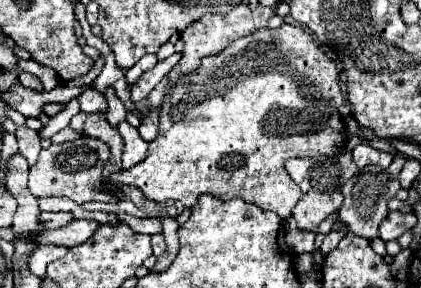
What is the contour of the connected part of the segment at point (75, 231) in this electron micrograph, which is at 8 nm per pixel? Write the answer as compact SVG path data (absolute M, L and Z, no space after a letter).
M75 219L75 221L71 221L71 223L65 225L65 227L39 231L39 233L37 233L37 243L39 243L39 245L57 243L57 245L65 245L65 247L81 245L81 243L85 243L99 227L101 227L101 223L97 223L97 221Z

